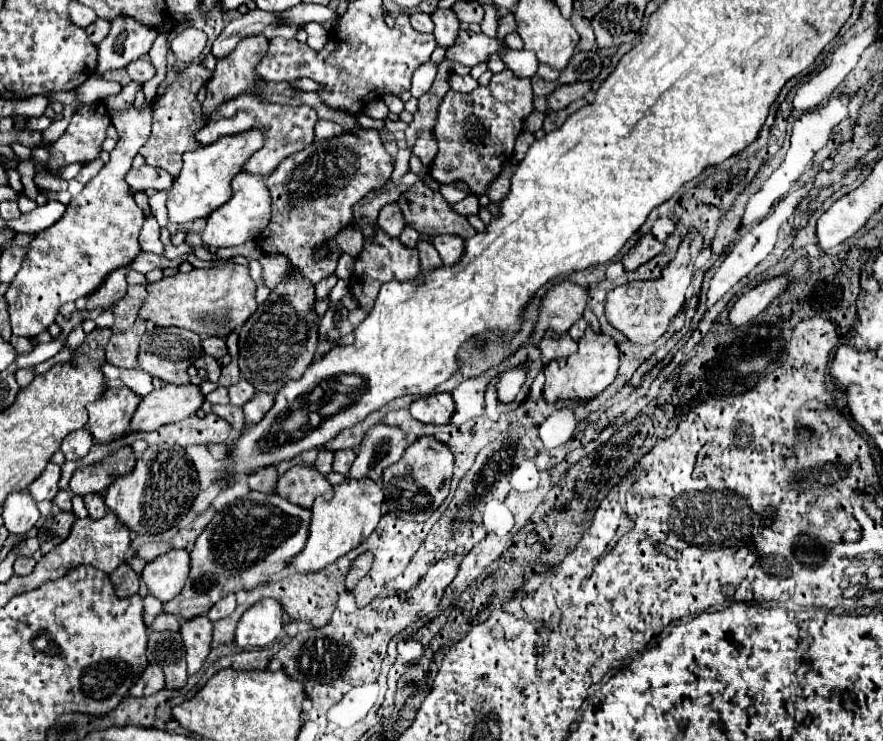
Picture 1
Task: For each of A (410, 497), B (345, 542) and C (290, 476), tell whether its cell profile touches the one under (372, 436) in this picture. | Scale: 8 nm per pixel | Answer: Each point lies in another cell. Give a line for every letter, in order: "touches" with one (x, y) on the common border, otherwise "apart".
A: touches (391, 463)
B: touches (362, 477)
C: apart

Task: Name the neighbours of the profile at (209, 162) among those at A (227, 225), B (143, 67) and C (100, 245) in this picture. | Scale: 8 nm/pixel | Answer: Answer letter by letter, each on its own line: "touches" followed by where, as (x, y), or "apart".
A: touches (227, 200)
B: apart
C: apart

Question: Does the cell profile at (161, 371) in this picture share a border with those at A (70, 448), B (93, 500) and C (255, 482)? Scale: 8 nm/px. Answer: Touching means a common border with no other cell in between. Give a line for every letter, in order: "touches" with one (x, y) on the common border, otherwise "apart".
A: apart
B: apart
C: apart

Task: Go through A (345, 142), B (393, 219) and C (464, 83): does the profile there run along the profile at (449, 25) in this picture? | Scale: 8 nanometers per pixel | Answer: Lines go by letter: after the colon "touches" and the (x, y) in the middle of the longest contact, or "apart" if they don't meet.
A: apart
B: apart
C: apart

